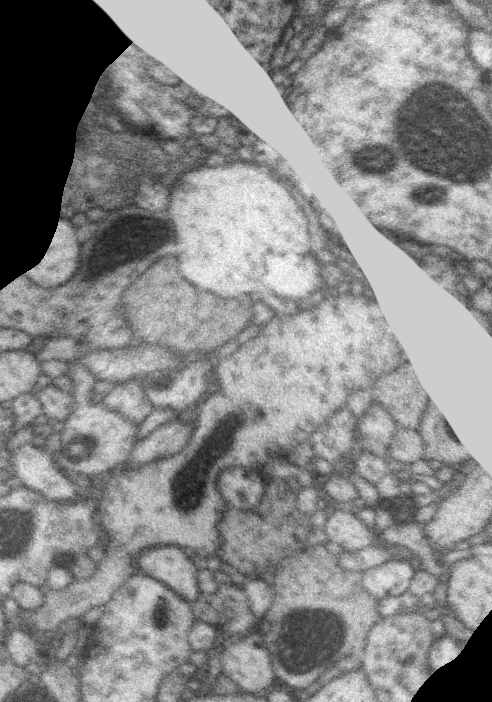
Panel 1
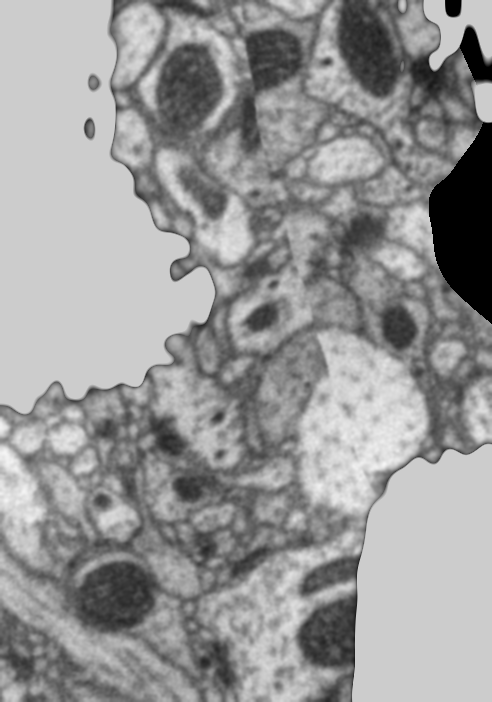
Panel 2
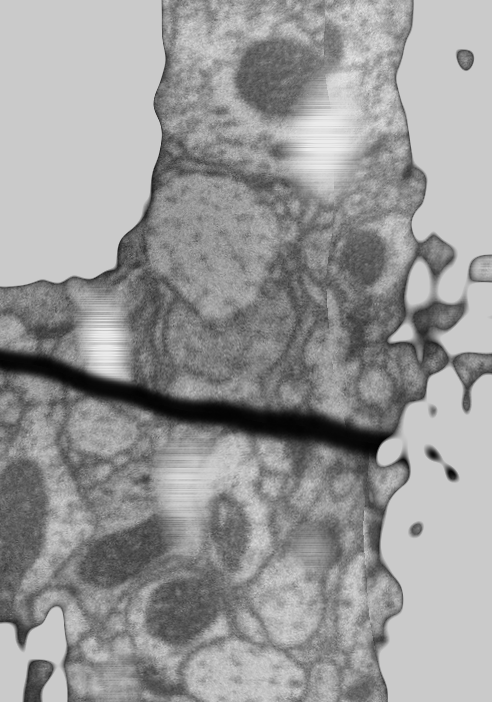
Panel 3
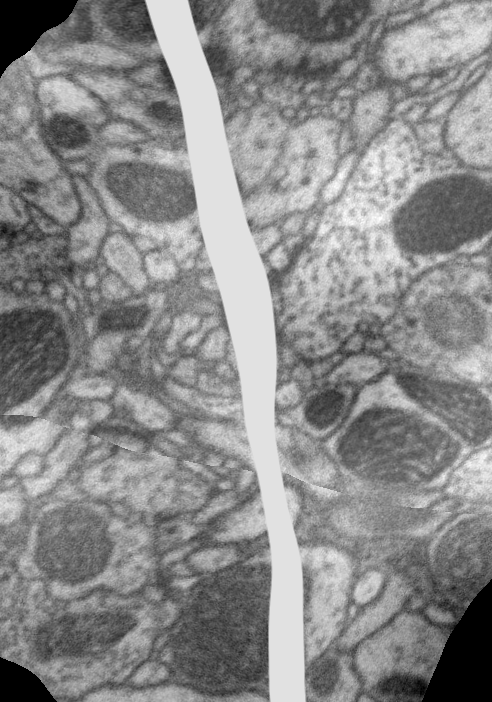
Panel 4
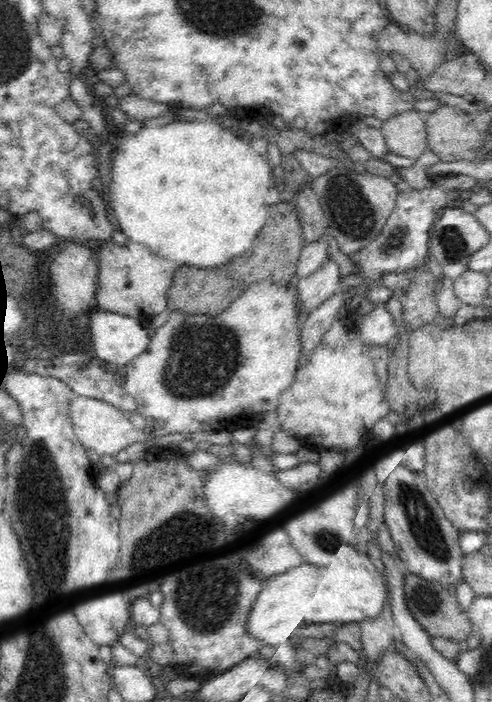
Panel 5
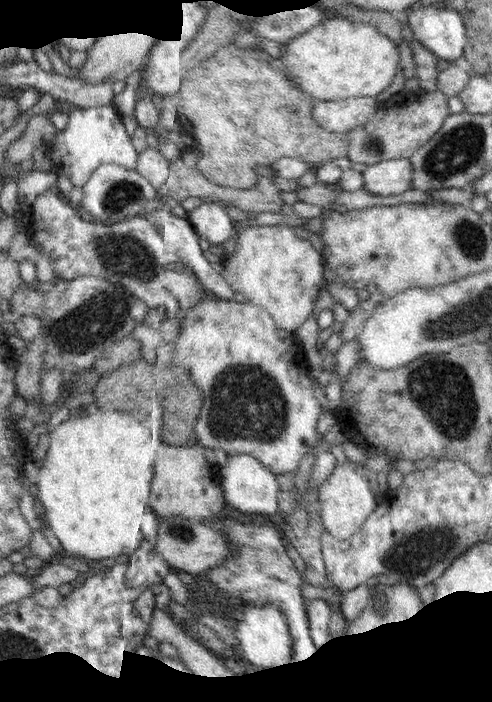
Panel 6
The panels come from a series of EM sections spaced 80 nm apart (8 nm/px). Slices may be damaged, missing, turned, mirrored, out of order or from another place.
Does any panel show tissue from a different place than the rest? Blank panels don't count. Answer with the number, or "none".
4

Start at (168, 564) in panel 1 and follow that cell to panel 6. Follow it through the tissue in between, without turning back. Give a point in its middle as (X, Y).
(391, 177)

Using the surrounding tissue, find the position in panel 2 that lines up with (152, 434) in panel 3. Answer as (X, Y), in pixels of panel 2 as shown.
(296, 181)

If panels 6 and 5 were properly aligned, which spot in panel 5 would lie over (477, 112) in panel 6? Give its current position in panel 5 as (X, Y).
(466, 563)

